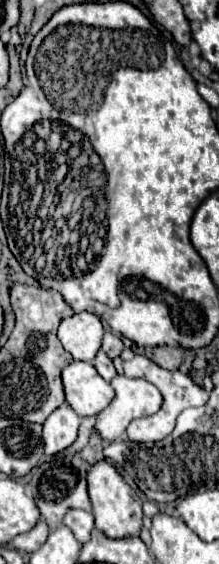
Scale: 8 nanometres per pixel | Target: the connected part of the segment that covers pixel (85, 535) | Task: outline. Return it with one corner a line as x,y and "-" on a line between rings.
69,510
65,514
65,526
71,528
71,532
75,534
75,538
79,542
87,542
91,538
91,530
95,526
95,518
91,512
85,510

